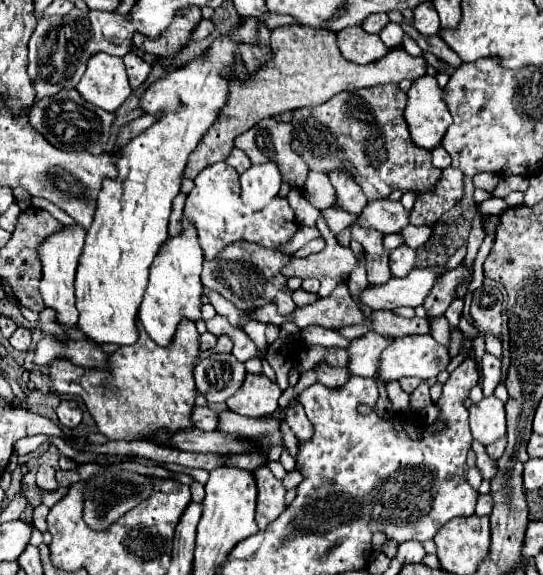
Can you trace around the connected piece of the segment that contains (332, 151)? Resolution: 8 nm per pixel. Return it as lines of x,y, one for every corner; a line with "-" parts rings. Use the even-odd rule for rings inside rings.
379,84
379,86
355,90
355,92
341,92
335,98
331,98
329,102
315,106
315,108
295,110
293,120
291,120
295,152
309,164
311,170
317,170
317,172
329,174
331,170
347,168
357,178
357,182
363,188
363,194
367,196
369,202
377,200
377,198
389,198
389,194
393,190
403,190
403,192
415,190
417,194
423,194
423,192
431,190
431,186
435,186
441,170
437,170
431,164
429,150
421,150
419,146
413,146
405,118
403,118
405,102
407,100
403,100
403,90
397,84
-
353,122
359,122
359,140
351,138

